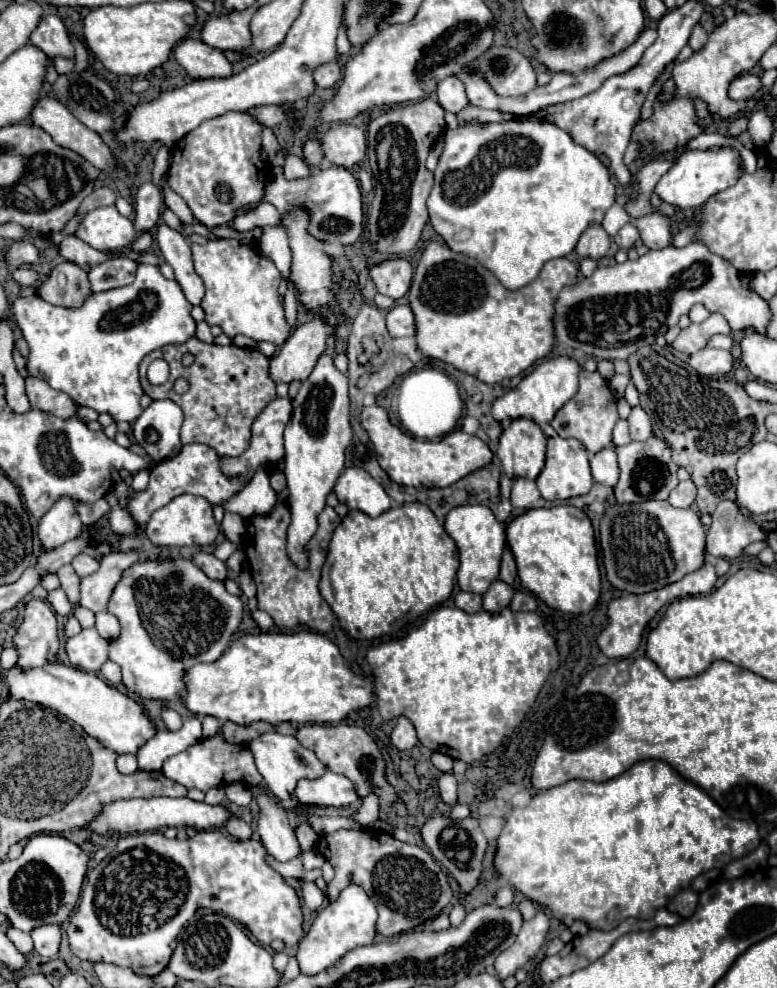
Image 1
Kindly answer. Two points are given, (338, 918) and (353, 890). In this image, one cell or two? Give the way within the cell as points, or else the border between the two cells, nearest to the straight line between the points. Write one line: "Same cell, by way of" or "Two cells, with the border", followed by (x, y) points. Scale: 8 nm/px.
Same cell, by way of (346, 904)

